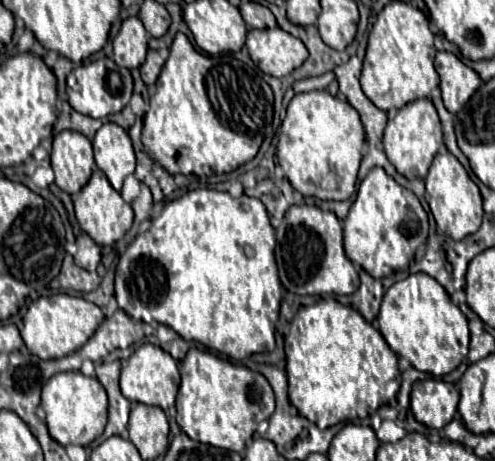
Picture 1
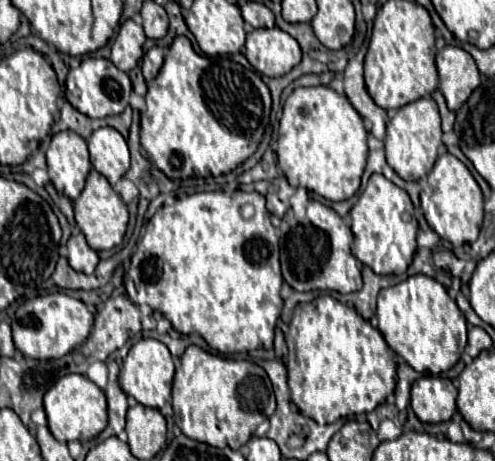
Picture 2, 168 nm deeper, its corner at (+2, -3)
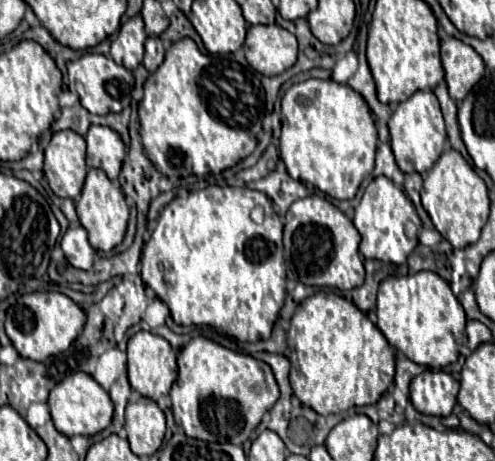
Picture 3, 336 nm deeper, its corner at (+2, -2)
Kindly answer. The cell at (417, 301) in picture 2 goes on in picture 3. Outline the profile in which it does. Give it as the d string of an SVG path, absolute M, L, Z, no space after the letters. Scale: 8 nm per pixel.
M418 271L404 277L386 277L376 300L376 325L388 343L408 359L428 367L446 367L460 356L467 317L450 285L434 271Z

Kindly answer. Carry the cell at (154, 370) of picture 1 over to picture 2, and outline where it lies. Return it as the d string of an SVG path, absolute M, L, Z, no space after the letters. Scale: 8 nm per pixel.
M144 338L138 344L134 344L124 358L122 370L120 370L120 386L122 390L136 398L142 406L148 408L162 408L166 402L170 402L172 394L172 383L174 378L174 362L168 352L168 348L154 340L154 338Z

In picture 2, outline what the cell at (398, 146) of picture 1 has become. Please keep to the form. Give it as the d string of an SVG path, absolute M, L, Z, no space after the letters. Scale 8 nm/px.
M430 96L406 104L386 124L386 138L384 138L386 160L394 168L394 172L404 180L424 180L436 162L440 144L442 144L440 114L436 102Z

